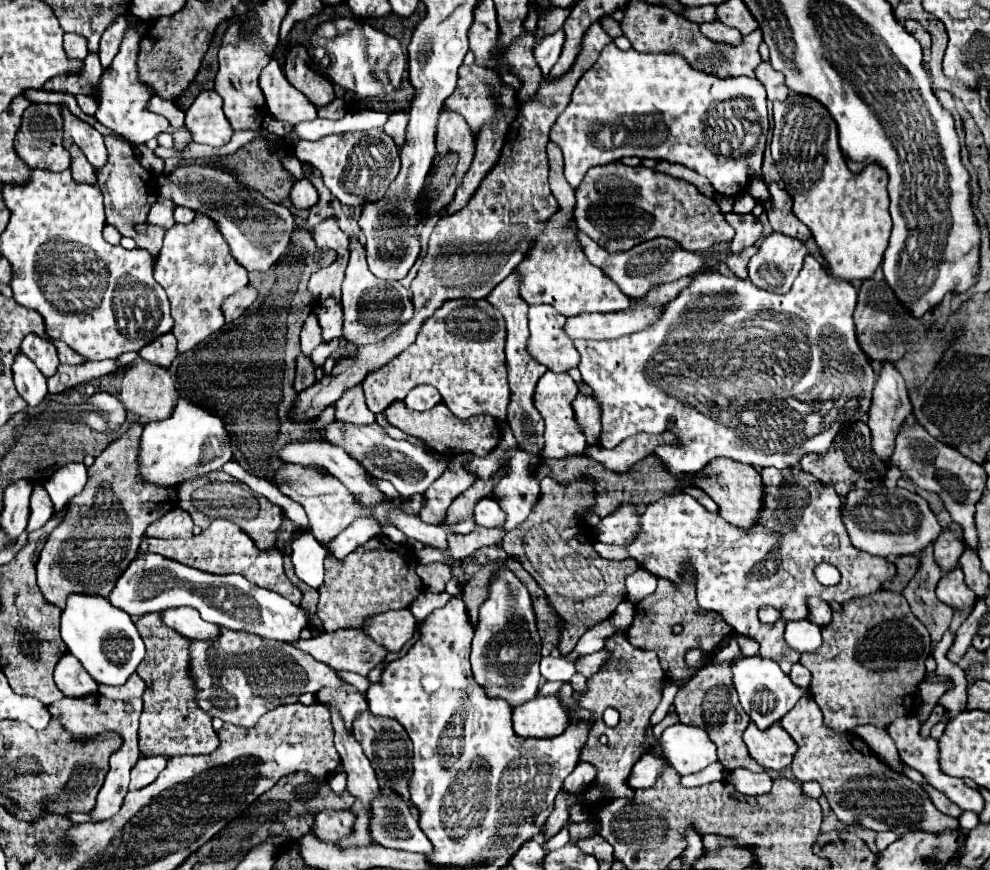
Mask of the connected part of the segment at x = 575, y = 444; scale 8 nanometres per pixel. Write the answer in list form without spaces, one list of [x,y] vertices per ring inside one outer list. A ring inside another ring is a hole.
[[[546,372],[534,390],[534,406],[538,408],[538,412],[542,414],[544,422],[546,422],[546,448],[542,452],[544,458],[566,458],[572,454],[582,454],[582,450],[586,450],[586,438],[582,434],[582,428],[576,422],[574,416],[574,408],[572,408],[572,400],[578,394],[578,386],[576,382],[566,374],[556,374],[556,372]]]

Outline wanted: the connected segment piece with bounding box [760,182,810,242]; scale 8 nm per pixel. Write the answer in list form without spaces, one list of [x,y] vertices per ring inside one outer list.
[[[768,182],[768,190],[770,190],[770,200],[760,202],[760,204],[766,210],[772,228],[786,236],[798,238],[802,242],[810,240],[810,230],[806,230],[806,226],[800,224],[798,218],[794,218],[794,214],[792,214],[790,196],[776,182]]]

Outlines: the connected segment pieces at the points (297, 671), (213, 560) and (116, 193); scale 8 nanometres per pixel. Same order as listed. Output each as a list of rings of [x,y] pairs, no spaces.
[[[222,628],[222,638],[218,642],[190,642],[190,672],[196,682],[196,702],[224,722],[252,728],[262,714],[284,706],[294,704],[306,692],[318,692],[320,688],[338,688],[346,686],[336,672],[302,654],[302,650],[292,644],[276,644],[248,632],[236,632]]]
[[[214,520],[208,530],[188,540],[158,540],[158,538],[146,538],[146,540],[152,554],[160,554],[164,558],[176,560],[180,564],[210,574],[240,574],[246,580],[258,584],[260,588],[272,590],[288,598],[292,604],[300,604],[302,600],[302,592],[284,574],[284,556],[278,556],[276,548],[266,552],[258,550],[254,542],[232,520]]]
[[[106,136],[106,148],[108,148],[108,164],[106,170],[102,170],[102,174],[98,174],[98,186],[102,190],[104,196],[104,206],[106,206],[106,222],[110,226],[114,226],[122,236],[134,238],[134,242],[138,244],[138,248],[148,250],[152,258],[158,258],[160,248],[162,248],[162,238],[164,238],[164,228],[158,226],[150,226],[146,236],[140,236],[134,226],[140,222],[146,222],[148,210],[150,210],[150,198],[158,196],[158,184],[154,182],[152,172],[144,170],[140,166],[140,162],[136,160],[132,148],[120,140],[120,138],[112,138]]]

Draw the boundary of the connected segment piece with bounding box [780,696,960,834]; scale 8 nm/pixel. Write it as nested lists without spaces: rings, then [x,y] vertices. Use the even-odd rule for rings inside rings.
[[[802,696],[798,704],[782,718],[782,728],[798,744],[798,752],[792,760],[792,772],[800,782],[816,780],[822,786],[822,792],[828,796],[830,808],[844,824],[860,824],[864,828],[884,832],[892,830],[896,834],[906,834],[912,830],[926,830],[930,834],[940,834],[944,830],[958,830],[960,824],[956,818],[942,814],[922,790],[920,784],[914,784],[906,776],[890,770],[872,750],[856,738],[856,748],[850,744],[848,734],[836,734],[826,728],[822,722],[822,712],[812,696]],[[860,792],[868,794],[864,808],[860,808]]]

